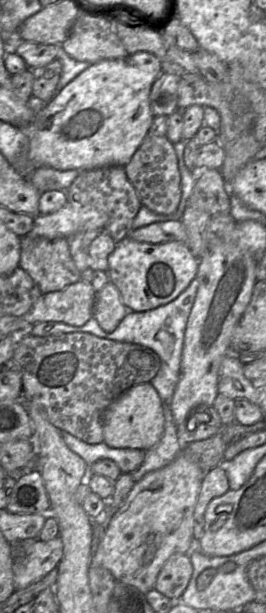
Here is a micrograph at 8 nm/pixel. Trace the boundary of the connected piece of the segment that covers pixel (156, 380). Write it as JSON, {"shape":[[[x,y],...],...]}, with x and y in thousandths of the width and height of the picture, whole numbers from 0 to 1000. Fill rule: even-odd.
{"shape":[[[733,452],[707,468],[650,491],[556,507],[485,507],[421,542],[391,540],[357,517],[346,515],[312,532],[271,532],[233,525],[150,525],[124,530],[98,543],[173,550],[244,543],[320,542],[440,558],[530,561],[571,569],[602,584],[602,600],[564,625],[590,636],[609,657],[639,662],[662,628],[677,618],[692,546],[744,467],[748,458]]]}

